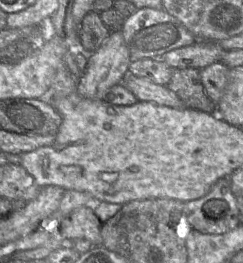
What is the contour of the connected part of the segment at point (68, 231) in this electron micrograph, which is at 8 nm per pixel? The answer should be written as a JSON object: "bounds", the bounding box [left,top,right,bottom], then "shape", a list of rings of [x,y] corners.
{"bounds":[58,206,102,246],"shape":[[[86,206],[76,208],[58,220],[58,232],[63,238],[87,239],[93,246],[102,245],[101,226],[102,222],[93,210]]]}

